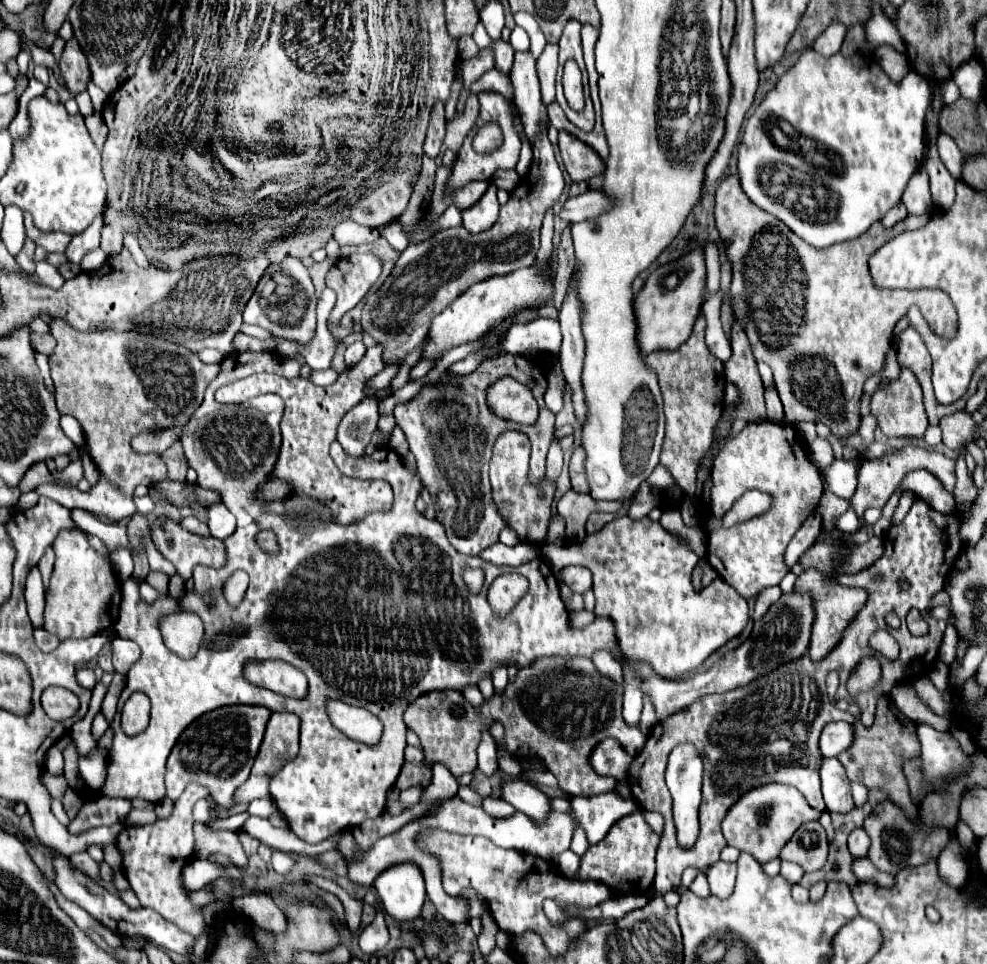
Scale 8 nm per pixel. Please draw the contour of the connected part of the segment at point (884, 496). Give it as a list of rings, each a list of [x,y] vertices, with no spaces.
[[[903,447],[899,451],[893,453],[885,453],[879,459],[863,459],[859,463],[857,469],[857,491],[851,497],[851,507],[859,517],[859,529],[863,527],[863,513],[869,507],[883,507],[887,503],[887,499],[893,495],[893,491],[899,487],[899,483],[903,481],[903,475],[907,475],[909,471],[917,471],[917,469],[925,469],[931,471],[943,485],[947,491],[953,491],[955,487],[955,459],[945,457],[943,453],[937,451],[927,451],[921,447]]]

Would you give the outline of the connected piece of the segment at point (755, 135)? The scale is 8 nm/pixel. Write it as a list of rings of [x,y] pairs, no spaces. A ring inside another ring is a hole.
[[[807,49],[801,53],[801,57],[797,59],[797,63],[779,79],[779,83],[775,85],[775,89],[771,89],[767,93],[767,97],[763,99],[763,103],[755,109],[755,113],[749,117],[747,125],[745,125],[745,131],[743,131],[743,139],[739,143],[739,177],[741,177],[741,187],[743,191],[747,193],[747,197],[757,205],[761,207],[763,211],[775,215],[777,219],[781,219],[797,237],[801,237],[803,241],[807,241],[809,245],[813,247],[829,247],[833,243],[839,243],[839,241],[849,241],[849,239],[855,239],[859,237],[861,233],[865,233],[875,221],[881,221],[883,215],[895,207],[899,201],[901,201],[901,195],[905,191],[905,185],[907,181],[911,179],[911,175],[921,167],[923,163],[923,115],[927,111],[927,99],[931,99],[931,93],[929,93],[929,85],[927,81],[917,75],[917,73],[907,73],[905,79],[901,83],[893,83],[881,69],[881,79],[879,75],[873,71],[873,61],[865,55],[853,55],[853,57],[843,57],[841,53],[833,55],[833,57],[823,57],[819,53],[815,53],[813,49]],[[771,163],[785,163],[793,169],[801,169],[803,173],[811,173],[815,179],[821,179],[821,183],[839,195],[839,211],[837,211],[837,219],[835,221],[825,221],[825,223],[793,223],[793,213],[783,207],[781,203],[773,201],[771,197],[767,197],[765,191],[761,191],[761,183],[759,183],[759,175],[761,175],[761,169],[765,165],[771,165]]]

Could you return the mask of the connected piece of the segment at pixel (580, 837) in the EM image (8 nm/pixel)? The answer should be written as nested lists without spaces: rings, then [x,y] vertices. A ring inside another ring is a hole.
[[[577,827],[573,831],[573,841],[571,841],[571,851],[577,855],[583,855],[583,851],[589,847],[587,839],[585,839],[585,831],[581,827]]]

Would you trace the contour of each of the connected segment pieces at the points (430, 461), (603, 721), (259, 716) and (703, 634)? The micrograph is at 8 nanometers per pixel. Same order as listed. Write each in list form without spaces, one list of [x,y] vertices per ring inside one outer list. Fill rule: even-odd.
[[[499,355],[495,359],[483,361],[475,373],[465,375],[465,377],[449,377],[443,375],[441,381],[437,385],[427,385],[419,391],[417,399],[407,401],[405,405],[395,405],[395,421],[397,425],[403,429],[411,453],[417,459],[417,467],[421,467],[421,479],[425,489],[435,497],[437,503],[437,519],[445,525],[447,529],[447,537],[451,541],[451,545],[455,549],[459,549],[465,555],[479,555],[479,551],[491,547],[493,543],[499,541],[499,533],[503,527],[507,527],[507,523],[503,523],[503,519],[499,519],[499,511],[495,511],[495,503],[491,499],[491,485],[489,485],[489,461],[491,461],[491,451],[495,445],[495,439],[503,433],[503,431],[521,431],[529,437],[531,441],[531,479],[541,479],[545,475],[545,455],[549,449],[549,443],[553,439],[553,431],[555,431],[555,415],[543,407],[543,395],[547,391],[547,377],[545,377],[545,359],[547,355],[539,357],[539,363],[533,363],[529,357],[515,357],[515,355]],[[499,377],[517,377],[517,381],[521,381],[523,385],[527,385],[533,395],[537,395],[537,403],[539,403],[539,419],[533,425],[515,425],[511,421],[505,421],[501,417],[497,417],[489,405],[487,405],[487,397],[485,391],[487,387],[497,381]]]
[[[541,657],[541,659],[535,659],[533,663],[529,663],[527,667],[521,667],[517,671],[515,683],[507,685],[503,697],[499,693],[495,693],[491,699],[485,699],[481,707],[471,709],[471,705],[455,691],[439,693],[439,695],[431,693],[431,695],[417,699],[419,705],[423,703],[423,707],[415,707],[417,701],[411,703],[405,711],[403,721],[421,739],[421,747],[425,753],[425,765],[435,765],[435,763],[447,765],[447,769],[455,777],[461,777],[463,773],[477,769],[477,747],[481,741],[481,733],[485,729],[489,731],[493,723],[501,723],[505,729],[505,739],[503,739],[505,749],[513,757],[543,761],[547,771],[551,771],[557,777],[559,789],[565,795],[591,797],[591,795],[599,795],[599,793],[609,793],[617,783],[615,779],[601,777],[593,771],[589,757],[595,749],[595,743],[599,745],[603,739],[613,737],[631,755],[639,755],[639,751],[645,745],[645,737],[641,735],[641,731],[627,727],[623,721],[623,715],[621,715],[623,689],[625,689],[623,683],[615,683],[609,677],[601,675],[597,671],[597,667],[591,663],[591,659],[587,659],[587,657]]]
[[[235,705],[235,707],[215,709],[211,713],[201,715],[199,719],[195,719],[195,723],[191,723],[191,727],[187,727],[187,731],[183,731],[183,735],[179,737],[179,743],[173,747],[173,751],[169,755],[167,773],[165,773],[167,797],[175,801],[175,799],[179,799],[179,795],[187,787],[187,783],[205,781],[205,785],[211,787],[215,803],[223,809],[231,809],[235,805],[235,801],[233,801],[235,791],[249,777],[249,771],[251,771],[253,759],[259,751],[269,715],[271,713],[265,707]]]
[[[625,515],[625,517],[619,517],[619,519],[611,521],[609,525],[605,525],[599,533],[587,535],[587,539],[585,539],[583,545],[575,545],[575,543],[567,543],[567,541],[559,539],[559,541],[547,543],[547,545],[541,549],[541,555],[543,555],[543,559],[551,565],[553,571],[559,571],[561,565],[583,565],[583,567],[587,567],[587,569],[593,573],[595,615],[597,615],[597,617],[609,617],[609,619],[615,623],[615,639],[617,639],[617,645],[619,645],[619,651],[621,651],[621,659],[633,661],[633,663],[639,663],[639,665],[647,663],[647,665],[651,665],[651,669],[653,669],[659,677],[667,679],[667,681],[677,681],[677,679],[683,677],[685,673],[695,671],[713,651],[717,651],[719,647],[723,647],[729,639],[737,637],[737,635],[745,629],[745,625],[747,625],[747,621],[749,621],[747,601],[745,601],[731,585],[727,585],[727,583],[723,583],[723,581],[717,581],[717,591],[707,591],[707,603],[705,603],[705,591],[695,591],[693,585],[691,585],[691,573],[693,573],[693,569],[695,569],[695,553],[693,553],[691,547],[683,541],[681,535],[667,531],[665,527],[661,527],[659,521],[651,521],[649,517],[641,517],[641,519],[631,519],[631,517],[627,517],[627,515]]]

